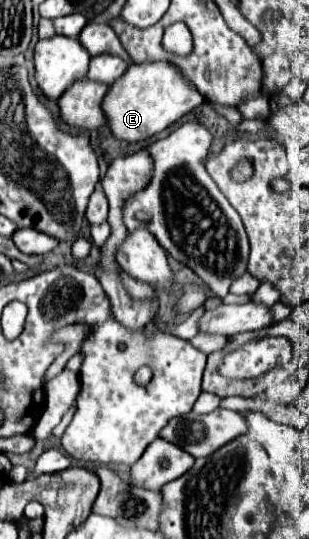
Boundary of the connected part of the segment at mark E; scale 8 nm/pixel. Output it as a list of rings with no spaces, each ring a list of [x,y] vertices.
[[[139,63],[129,65],[127,71],[117,79],[101,107],[107,115],[107,125],[115,139],[137,143],[143,139],[149,139],[175,121],[179,121],[183,115],[187,115],[191,109],[205,103],[205,97],[169,63]]]

